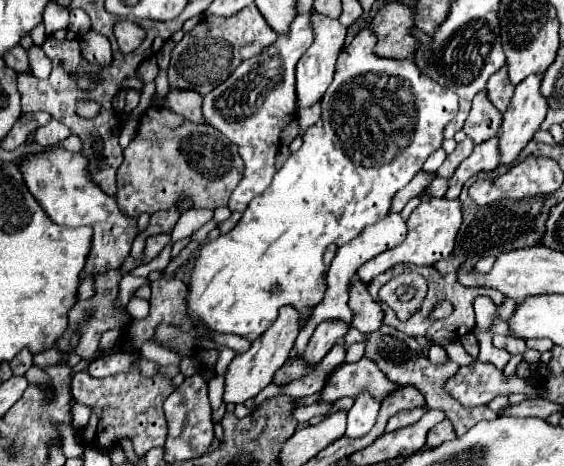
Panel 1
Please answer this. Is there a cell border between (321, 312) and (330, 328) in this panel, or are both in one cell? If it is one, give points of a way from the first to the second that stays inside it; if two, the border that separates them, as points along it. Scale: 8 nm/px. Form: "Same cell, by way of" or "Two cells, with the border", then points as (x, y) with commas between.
Two cells, with the border (302, 355), (317, 325), (325, 319), (343, 319), (343, 321), (350, 324)

